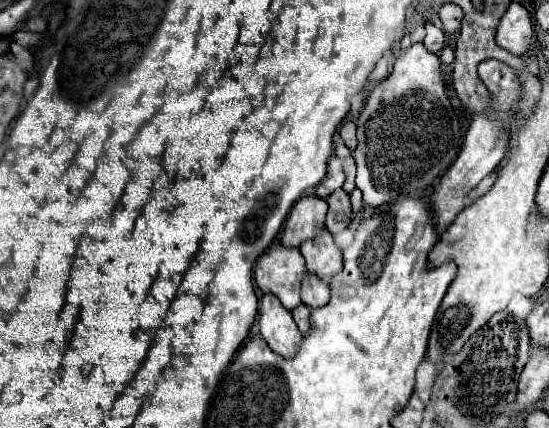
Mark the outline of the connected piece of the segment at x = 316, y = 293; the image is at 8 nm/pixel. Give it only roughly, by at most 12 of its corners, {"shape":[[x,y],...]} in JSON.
{"shape":[[313,274],[301,282],[301,302],[321,308],[329,302],[329,286]]}

